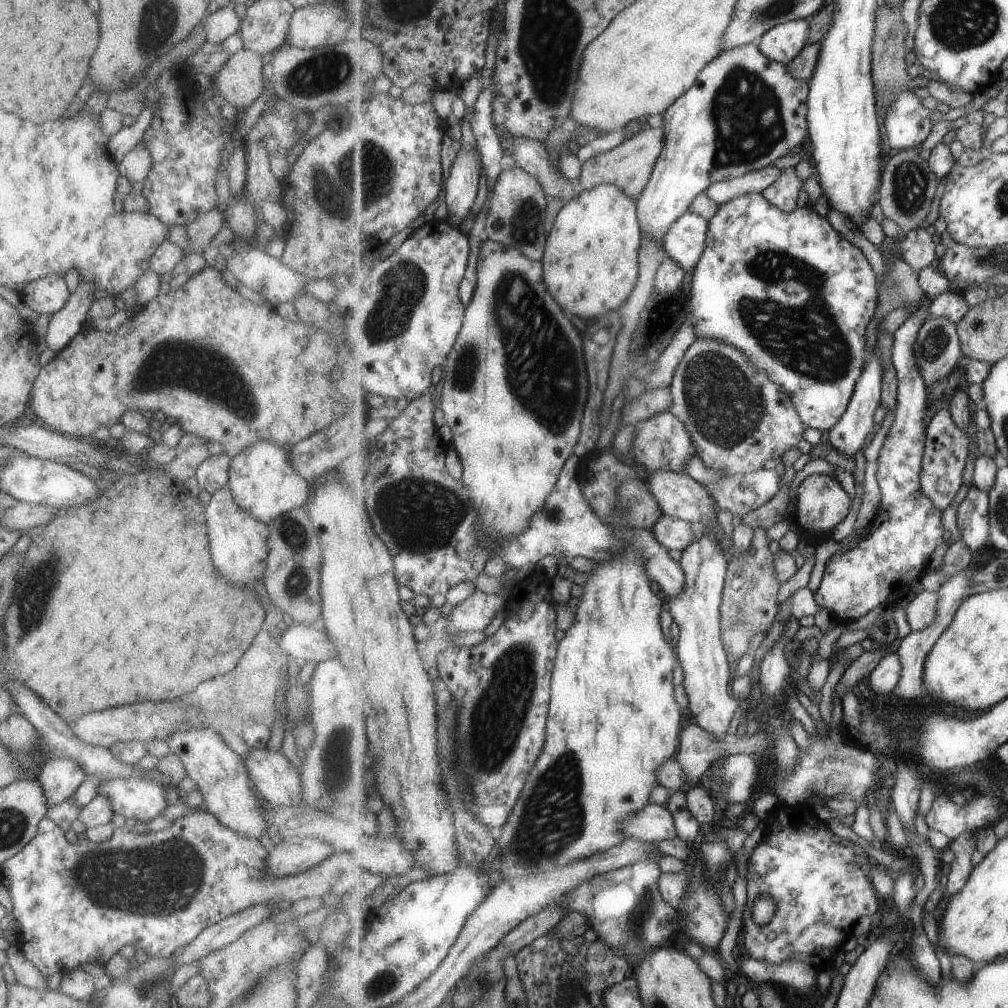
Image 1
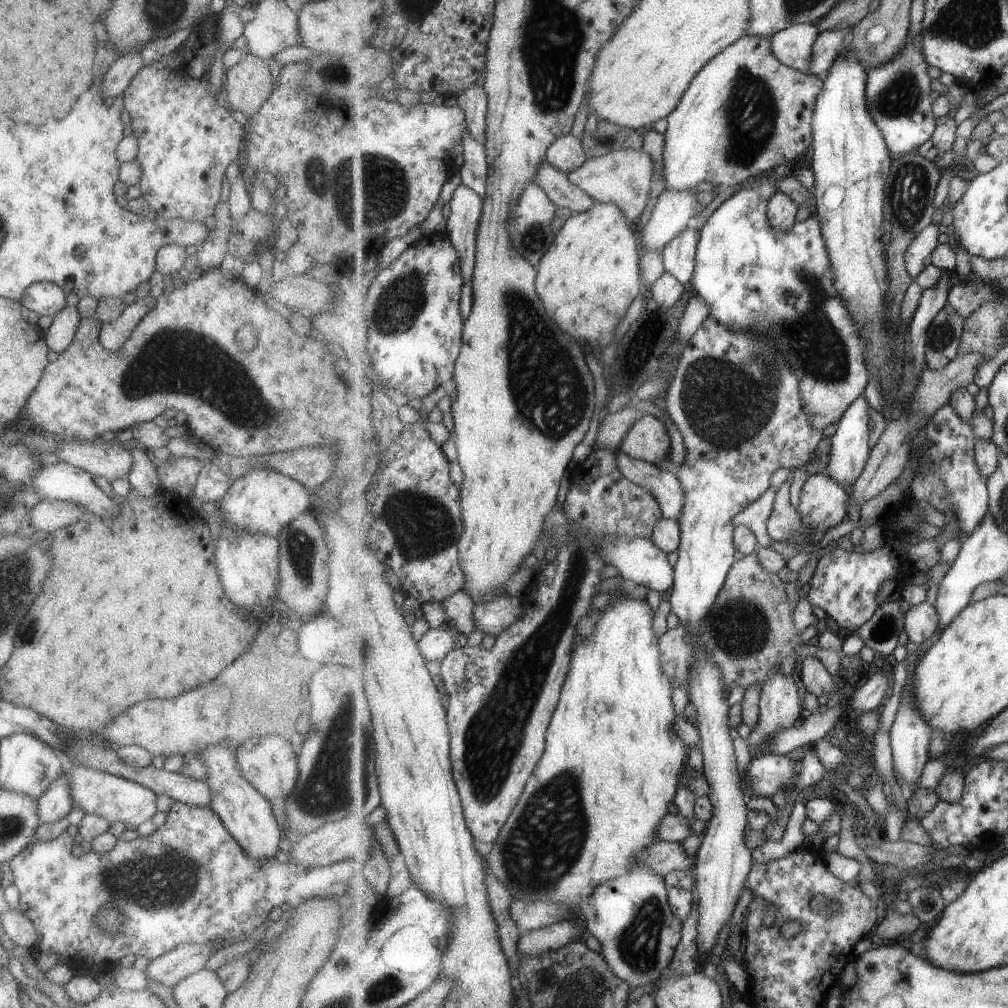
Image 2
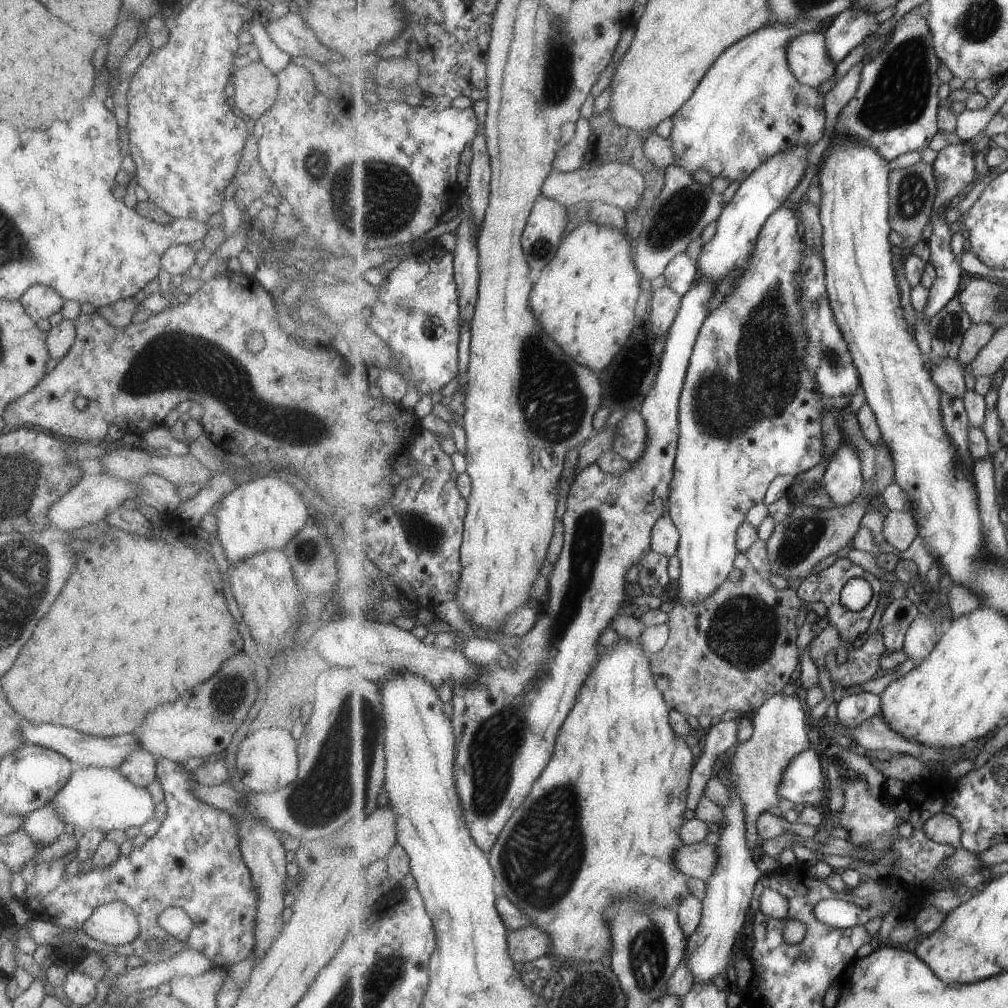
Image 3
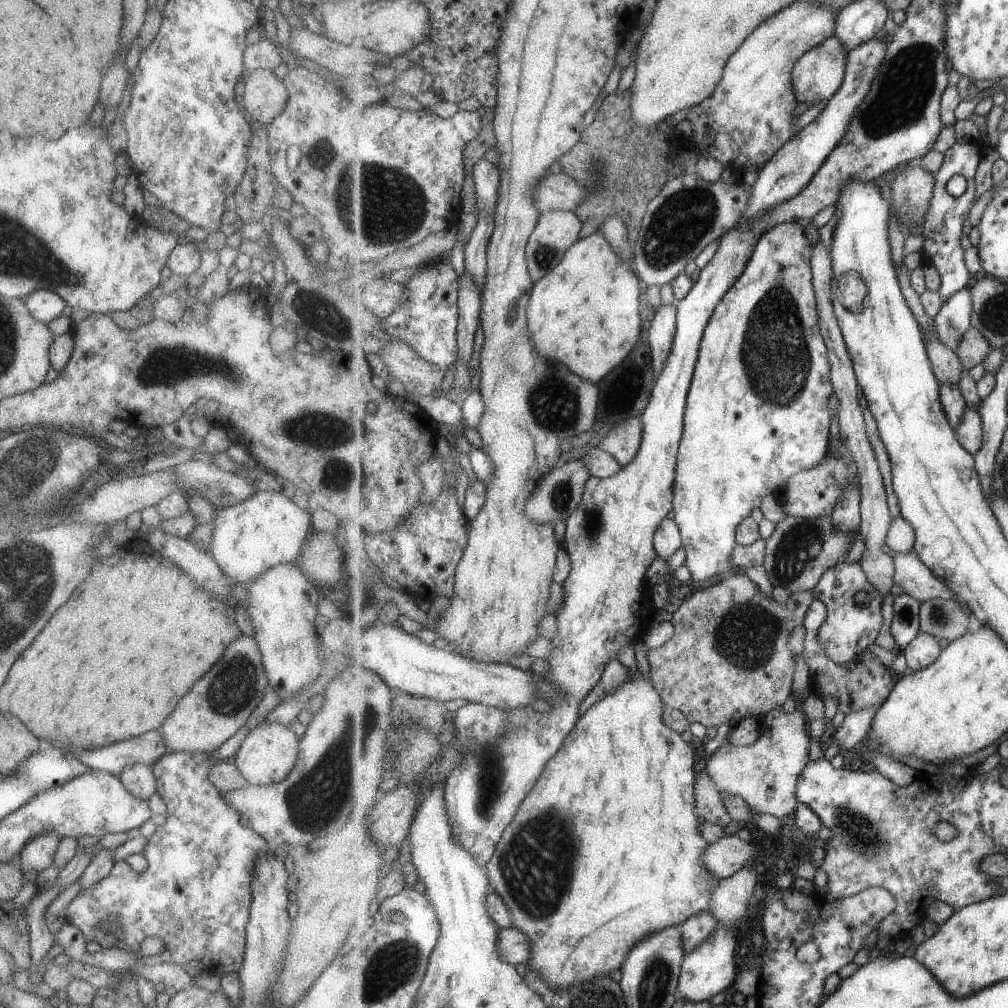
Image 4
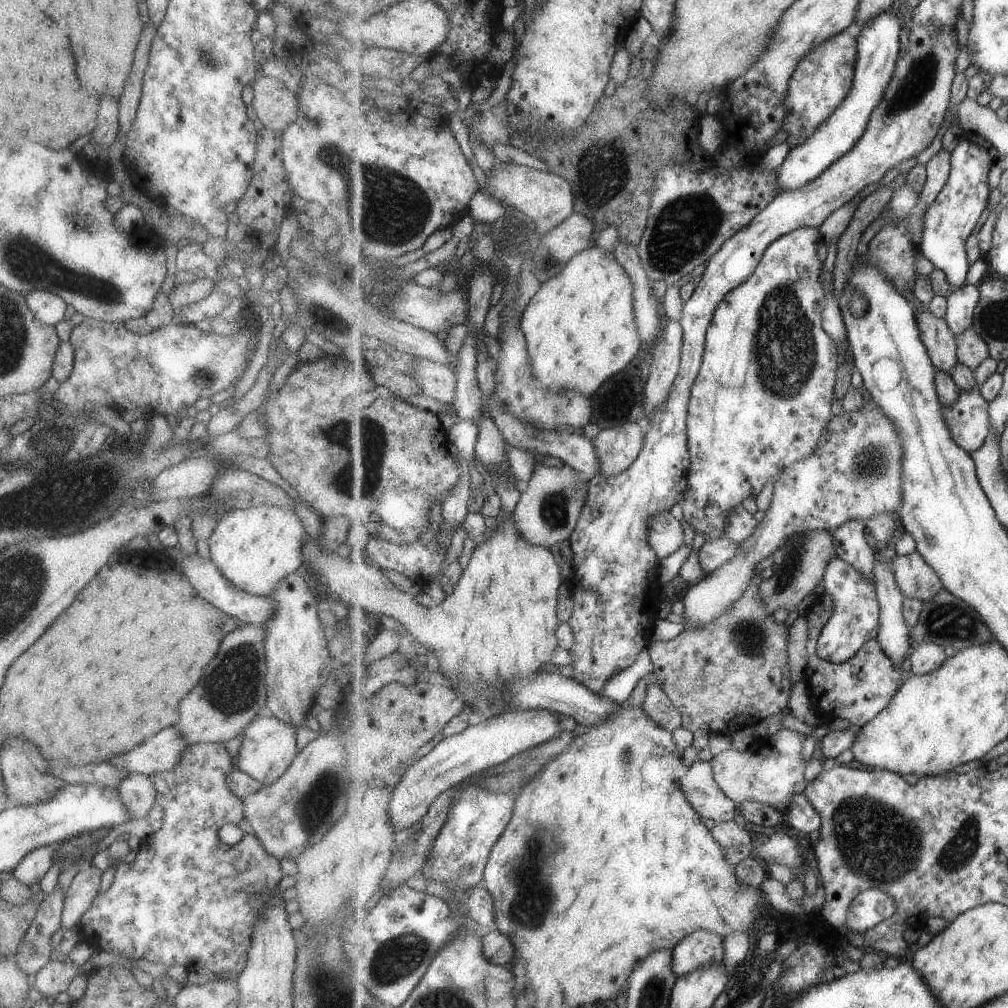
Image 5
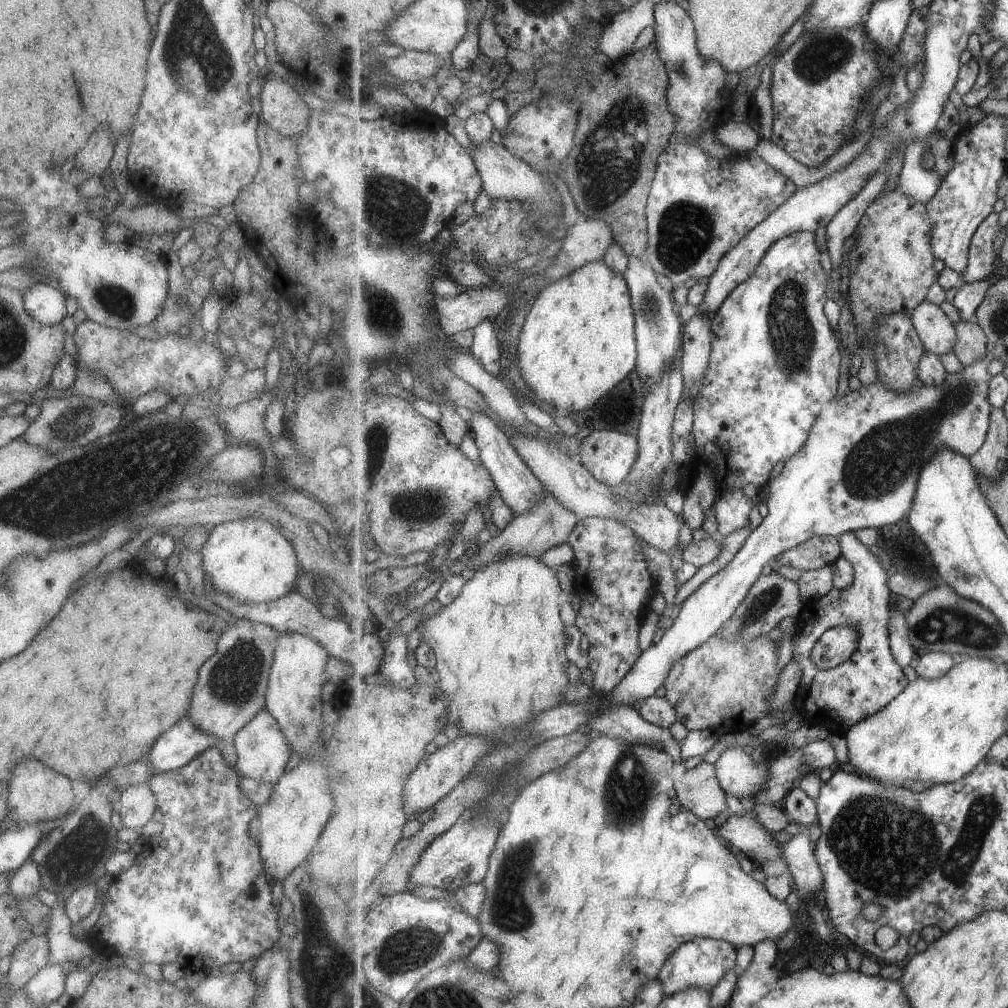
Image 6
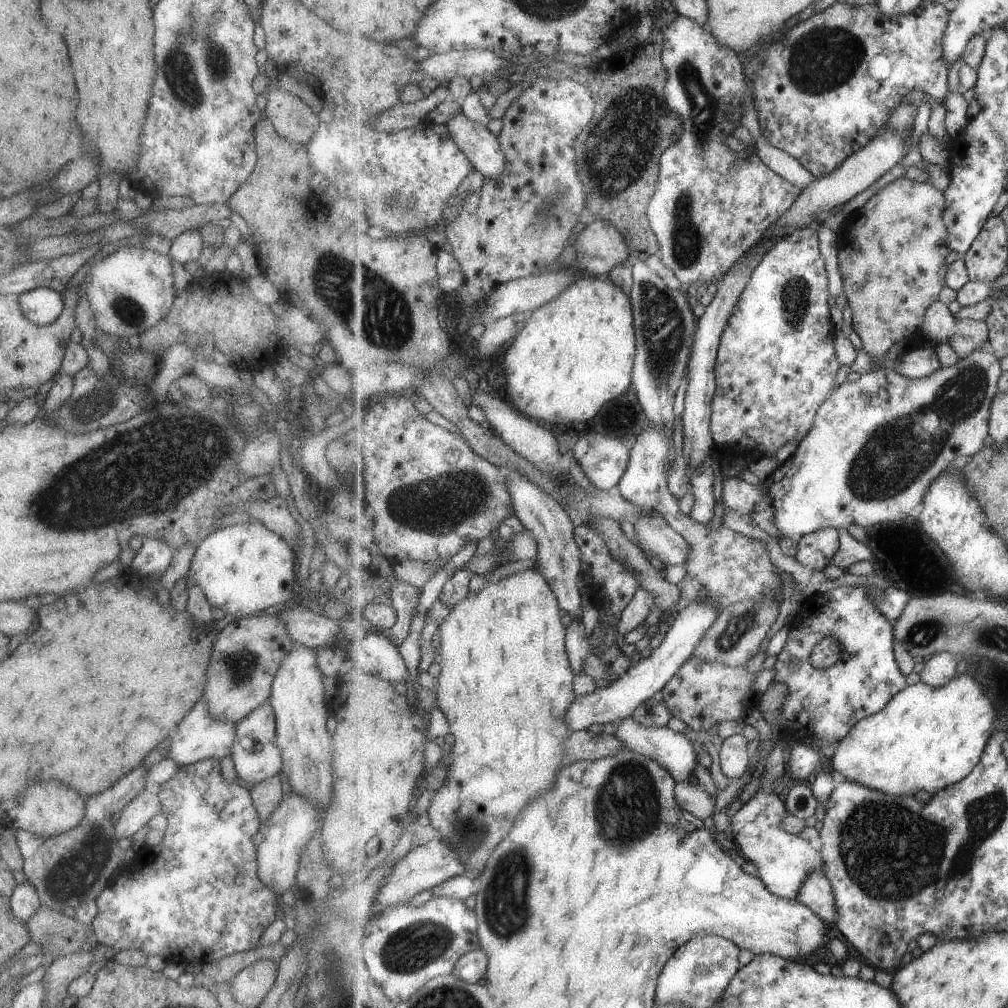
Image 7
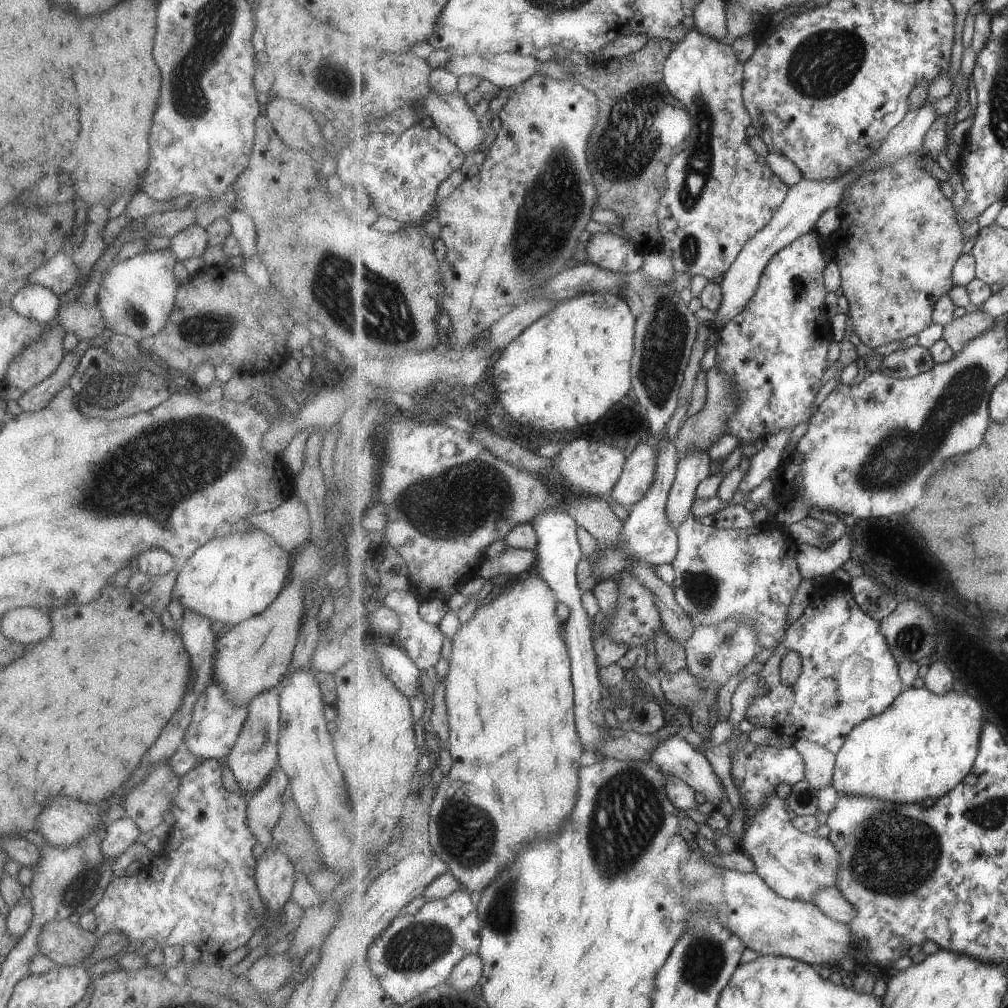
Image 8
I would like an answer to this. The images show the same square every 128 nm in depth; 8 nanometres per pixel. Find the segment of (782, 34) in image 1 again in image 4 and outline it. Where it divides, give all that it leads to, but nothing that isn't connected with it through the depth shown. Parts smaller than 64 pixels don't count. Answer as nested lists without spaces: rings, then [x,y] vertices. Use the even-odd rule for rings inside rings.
[[[837,35],[824,40],[820,45],[805,53],[793,69],[796,100],[806,102],[810,107],[817,106],[821,102],[829,102],[844,84],[848,68],[848,54],[848,50]]]

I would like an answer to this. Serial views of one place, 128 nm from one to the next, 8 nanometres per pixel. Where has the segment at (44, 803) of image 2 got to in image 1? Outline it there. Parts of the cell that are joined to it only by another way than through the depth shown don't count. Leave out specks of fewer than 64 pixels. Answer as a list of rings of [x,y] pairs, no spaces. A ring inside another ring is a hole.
[[[47,758],[40,768],[38,781],[48,808],[69,799],[86,776],[73,759]]]

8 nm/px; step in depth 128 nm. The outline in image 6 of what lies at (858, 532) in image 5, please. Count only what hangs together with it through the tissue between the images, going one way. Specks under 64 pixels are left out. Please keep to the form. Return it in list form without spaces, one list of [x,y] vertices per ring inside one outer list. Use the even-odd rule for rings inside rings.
[[[848,532],[840,536],[842,554],[845,555],[855,567],[856,575],[851,586],[844,589],[838,589],[833,586],[832,589],[821,598],[815,597],[809,602],[803,603],[802,611],[797,616],[796,634],[792,640],[793,656],[803,668],[804,673],[799,683],[798,717],[801,724],[807,724],[812,728],[824,726],[830,732],[845,736],[848,730],[855,726],[859,721],[869,718],[884,709],[892,700],[895,700],[905,690],[910,683],[905,676],[905,670],[896,661],[892,653],[890,642],[890,604],[892,600],[892,590],[889,588],[889,574],[881,567],[880,559],[871,552],[869,546],[857,540],[855,532]],[[839,625],[849,625],[860,633],[860,641],[855,654],[834,669],[821,670],[815,666],[811,658],[812,650],[817,641],[828,632],[829,629]]]

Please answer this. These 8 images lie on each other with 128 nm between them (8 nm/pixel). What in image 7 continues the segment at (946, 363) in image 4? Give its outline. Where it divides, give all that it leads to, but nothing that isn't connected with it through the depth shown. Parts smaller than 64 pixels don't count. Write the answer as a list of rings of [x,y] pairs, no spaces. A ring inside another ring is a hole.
[[[933,302],[929,306],[923,324],[921,324],[921,331],[927,338],[933,338],[937,343],[947,342],[955,330],[957,330],[957,318],[955,314],[949,310],[949,306],[945,302]]]

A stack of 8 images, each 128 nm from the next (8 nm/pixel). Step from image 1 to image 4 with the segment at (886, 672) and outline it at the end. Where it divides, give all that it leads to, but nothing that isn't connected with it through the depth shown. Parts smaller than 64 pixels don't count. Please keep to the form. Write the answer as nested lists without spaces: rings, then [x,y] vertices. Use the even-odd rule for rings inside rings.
[[[868,707],[859,713],[851,713],[845,716],[843,724],[833,731],[833,739],[841,749],[853,750],[858,748],[867,738],[879,707]]]

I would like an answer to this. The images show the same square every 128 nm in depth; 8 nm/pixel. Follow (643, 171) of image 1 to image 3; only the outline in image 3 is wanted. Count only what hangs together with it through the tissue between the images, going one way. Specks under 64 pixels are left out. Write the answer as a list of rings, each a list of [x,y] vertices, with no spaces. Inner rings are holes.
[[[612,161],[605,165],[577,169],[574,171],[553,171],[543,186],[542,195],[556,200],[569,208],[579,203],[603,202],[617,205],[625,212],[631,208],[639,208],[638,204],[644,197],[646,180],[644,174],[630,164]]]

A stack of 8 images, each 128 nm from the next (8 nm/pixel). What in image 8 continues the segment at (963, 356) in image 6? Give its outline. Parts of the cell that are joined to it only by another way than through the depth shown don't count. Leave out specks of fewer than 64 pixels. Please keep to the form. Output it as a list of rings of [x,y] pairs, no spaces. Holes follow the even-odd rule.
[[[972,308],[961,318],[953,320],[951,324],[944,327],[943,339],[949,342],[956,354],[961,353],[967,348],[969,342],[989,330],[989,328],[993,328],[995,322],[995,318],[989,316],[987,312]]]

